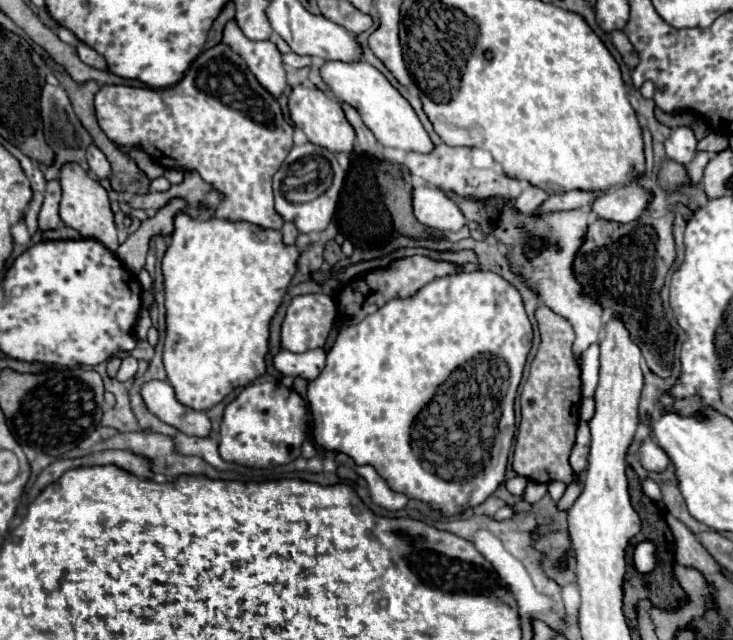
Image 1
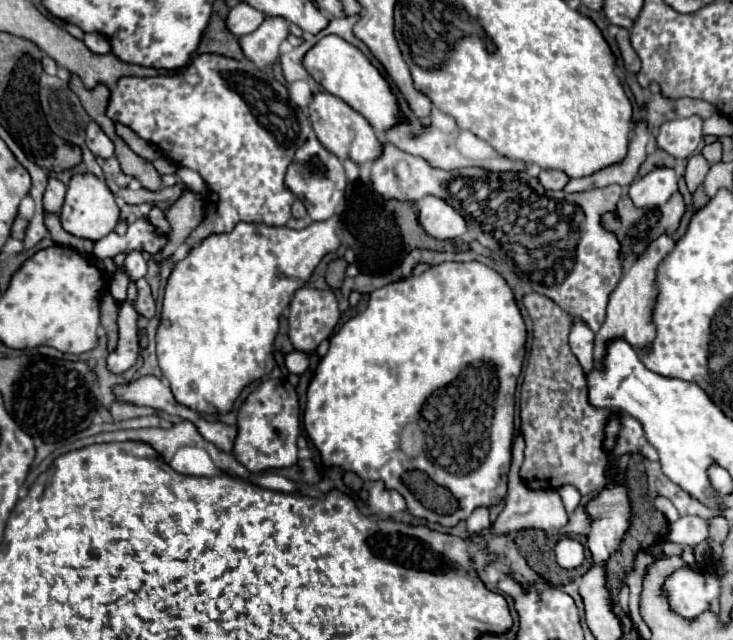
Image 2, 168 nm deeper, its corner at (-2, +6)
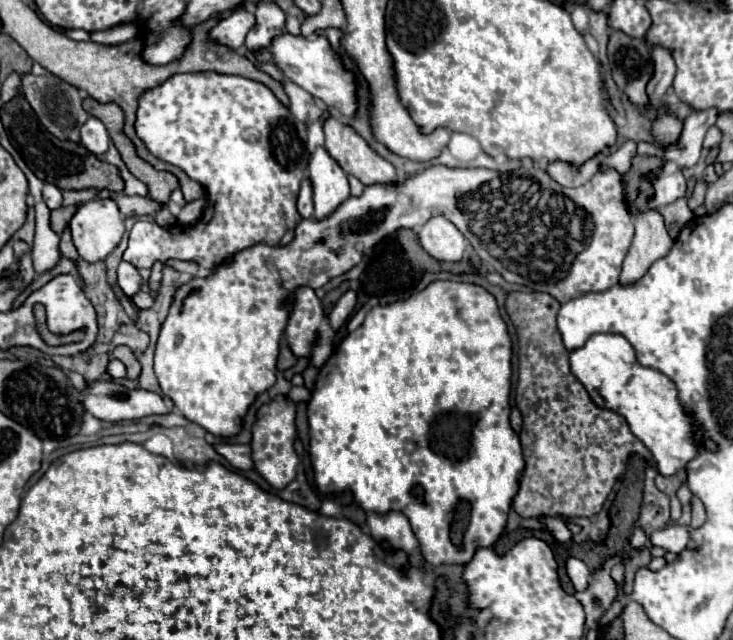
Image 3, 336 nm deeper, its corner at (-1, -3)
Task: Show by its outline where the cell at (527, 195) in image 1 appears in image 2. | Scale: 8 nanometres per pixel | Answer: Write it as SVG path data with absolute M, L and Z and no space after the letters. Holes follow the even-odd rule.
M542 169L540 171L540 183L546 189L564 189L568 181L570 181L570 177L564 171L558 171L558 169Z

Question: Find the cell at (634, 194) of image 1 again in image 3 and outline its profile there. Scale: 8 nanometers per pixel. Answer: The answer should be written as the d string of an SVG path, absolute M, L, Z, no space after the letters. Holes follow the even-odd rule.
M679 168L665 170L661 176L653 178L651 184L653 184L653 194L647 198L649 210L659 210L661 206L667 206L677 198L685 196L685 178Z

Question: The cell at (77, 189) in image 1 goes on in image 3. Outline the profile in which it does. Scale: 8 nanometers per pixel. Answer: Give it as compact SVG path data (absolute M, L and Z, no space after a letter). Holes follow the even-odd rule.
M89 200L77 206L69 222L73 244L83 260L99 262L119 244L125 226L125 216L113 200Z

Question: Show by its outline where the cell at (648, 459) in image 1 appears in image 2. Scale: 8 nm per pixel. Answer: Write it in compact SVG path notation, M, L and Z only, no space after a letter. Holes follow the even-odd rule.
M526 293L522 303L534 323L532 351L520 389L520 419L526 439L524 463L520 467L522 483L528 489L558 489L562 485L572 485L580 495L590 495L606 483L606 473L620 455L638 451L650 461L658 461L658 453L646 441L642 425L626 413L618 413L620 433L614 449L604 449L604 427L614 411L592 407L588 401L586 373L566 343L570 315L550 297L540 293Z

